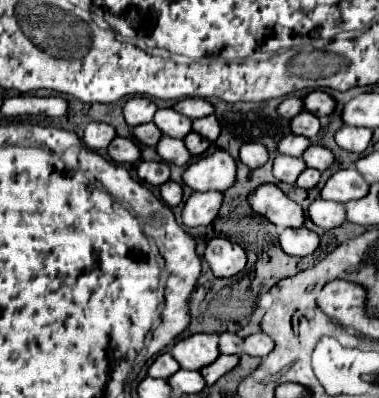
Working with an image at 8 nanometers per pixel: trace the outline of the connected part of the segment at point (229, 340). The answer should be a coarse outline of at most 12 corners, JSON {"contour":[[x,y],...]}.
{"contour":[[220,334],[220,354],[242,354],[244,340],[236,334]]}

